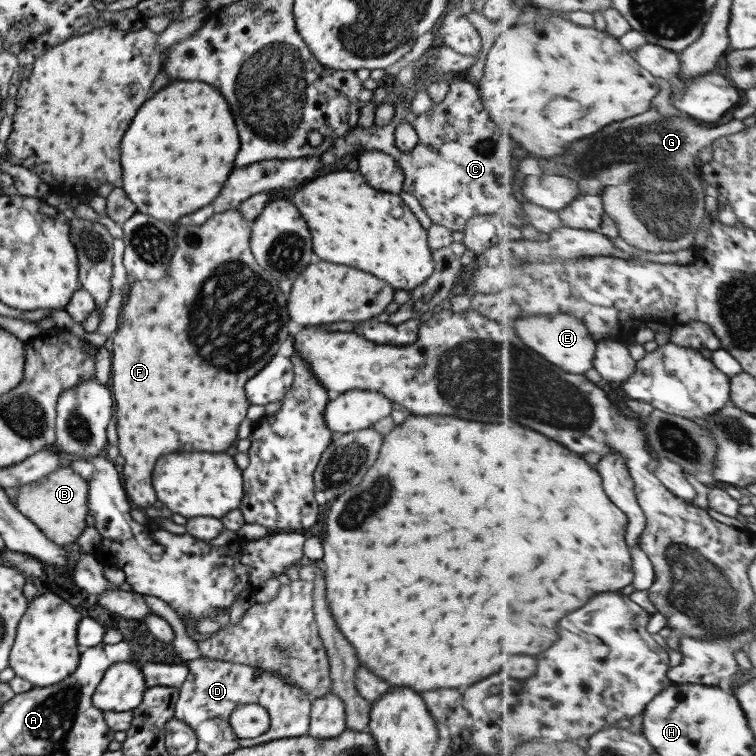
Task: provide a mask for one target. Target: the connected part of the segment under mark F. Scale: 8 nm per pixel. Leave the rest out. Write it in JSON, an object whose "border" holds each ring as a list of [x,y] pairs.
{"border":[[[227,209],[223,212],[211,215],[201,226],[175,225],[176,248],[169,259],[165,274],[159,280],[130,280],[125,292],[125,302],[120,307],[123,321],[117,324],[116,331],[109,336],[108,349],[110,352],[110,372],[111,386],[108,386],[113,399],[115,400],[115,418],[119,418],[119,428],[117,419],[115,420],[115,430],[117,435],[118,454],[124,458],[124,464],[119,467],[122,487],[131,502],[132,507],[144,509],[150,507],[155,502],[155,494],[149,482],[149,474],[153,468],[153,462],[161,454],[169,452],[191,452],[191,450],[227,450],[233,440],[237,438],[237,426],[245,418],[247,410],[247,400],[243,394],[243,384],[249,380],[269,358],[277,352],[279,344],[287,338],[287,310],[285,310],[285,294],[279,292],[277,282],[271,278],[252,258],[249,249],[249,235],[251,233],[249,224],[238,209]]]}

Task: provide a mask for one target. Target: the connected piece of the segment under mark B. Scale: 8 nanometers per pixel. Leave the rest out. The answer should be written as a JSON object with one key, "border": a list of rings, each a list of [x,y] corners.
{"border":[[[58,467],[47,476],[18,487],[18,491],[15,508],[57,546],[68,548],[87,528],[83,520],[88,514],[88,486],[71,467]]]}

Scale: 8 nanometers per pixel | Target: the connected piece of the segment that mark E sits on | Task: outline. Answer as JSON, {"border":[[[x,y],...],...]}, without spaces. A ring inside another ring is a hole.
{"border":[[[571,314],[557,316],[528,316],[513,322],[516,335],[520,335],[527,346],[541,352],[547,360],[571,374],[585,374],[594,368],[598,341],[592,337],[591,330],[579,318]]]}

